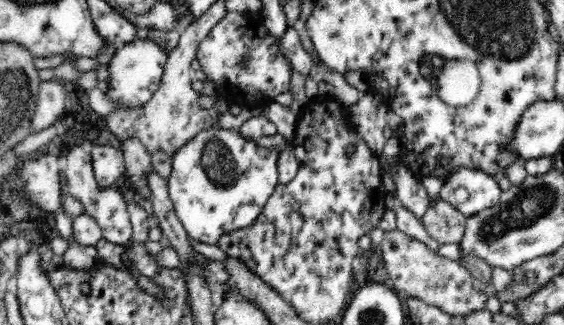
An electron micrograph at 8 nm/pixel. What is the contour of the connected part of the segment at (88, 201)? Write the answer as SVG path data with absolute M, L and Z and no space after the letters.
M87 146L73 147L62 162L65 175L67 175L66 189L68 194L80 200L84 206L84 212L93 216L101 225L102 236L117 246L128 246L133 233L131 228L131 215L127 209L127 202L123 195L113 188L99 187L95 182L95 174L92 166L92 155Z

